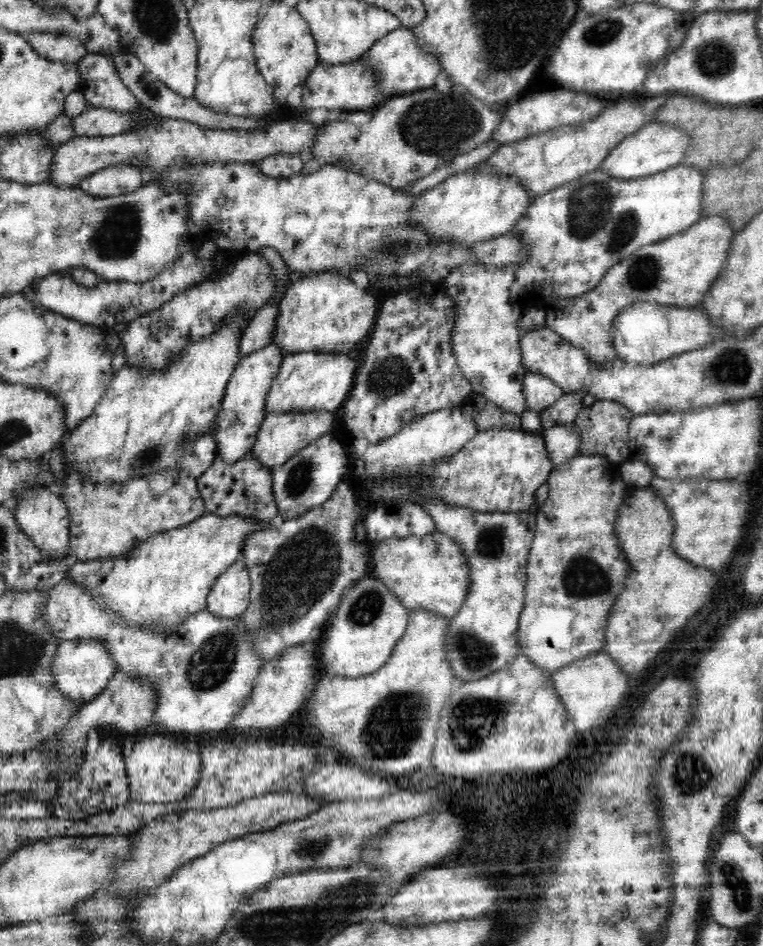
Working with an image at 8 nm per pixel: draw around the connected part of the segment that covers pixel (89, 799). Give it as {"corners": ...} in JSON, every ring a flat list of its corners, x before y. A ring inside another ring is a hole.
{"corners":[[102,735,99,736,98,748,94,756,86,756,76,772,74,791,58,790,54,796,47,801,49,814,56,818,68,820,84,820,92,814,98,814,102,810,110,810,122,802,131,799,127,766,125,765,123,739],[68,802,70,806,64,806]]}

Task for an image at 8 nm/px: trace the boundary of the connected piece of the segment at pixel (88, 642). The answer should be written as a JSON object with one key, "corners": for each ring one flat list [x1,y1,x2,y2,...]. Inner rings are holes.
{"corners":[[99,638,62,641,58,647,58,656,53,661,53,673,60,692,70,700,82,704,100,695,117,670,112,653]]}

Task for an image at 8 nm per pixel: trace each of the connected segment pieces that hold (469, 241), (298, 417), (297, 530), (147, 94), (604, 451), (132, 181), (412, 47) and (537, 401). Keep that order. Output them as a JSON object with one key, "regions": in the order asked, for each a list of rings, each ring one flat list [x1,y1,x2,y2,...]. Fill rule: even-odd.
{"regions":[[[468,168,449,174,441,184,422,192,415,200,411,218,429,234,445,236,449,242,460,246,474,246,480,240,502,236,513,230,538,198,520,183,519,178,509,174,496,174,491,170]],[[288,410,288,412,266,413,257,436,256,444,254,444,251,451,264,466,275,468,284,464,292,454,296,454,298,450,308,446,309,442,332,432,334,420,338,417,340,417,339,413,328,412,327,410,316,410,316,412]],[[341,482,330,500,322,506,314,507,294,519,279,520,277,525,251,534,246,541,242,560,249,570,252,592,250,605,242,615,243,625,251,632,256,650,265,662,272,660,272,657,276,657,288,646,298,645,308,640,315,632,322,632,333,619,333,614,338,610,338,605,350,587,370,576,371,544,367,539,357,541,355,538,354,528,362,521,356,511,358,499,354,491,352,482]],[[128,52,118,53,116,56,110,56,111,61,116,65,116,70,124,84,130,89,130,92,136,97,139,105,144,106,155,115,170,119,182,119,192,122,196,125,210,129,260,129,268,125,270,118,257,120,253,117,242,117,241,115,226,115,204,107,196,101,194,97,184,98,174,90,170,90,164,82,158,80,147,68,140,62,136,55]],[[597,399,592,405,584,406,575,421,581,432,581,454,600,455,619,464,632,458,629,447,629,426,634,418,630,410,614,400]],[[118,164,90,174,78,187,96,198,112,198,138,190,143,185,143,174,136,166]],[[402,26,377,40,374,46,371,46,371,49,362,57,381,76,380,102,392,96,404,94,404,92,434,87,435,78,442,71,437,56,431,52,426,52,423,46,420,46,412,29]],[[524,368,522,393,528,409,544,410,563,394,562,387,547,376]]]}

